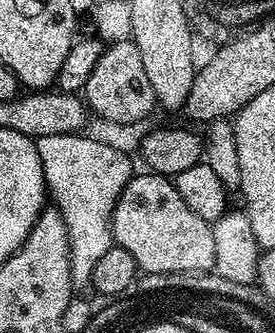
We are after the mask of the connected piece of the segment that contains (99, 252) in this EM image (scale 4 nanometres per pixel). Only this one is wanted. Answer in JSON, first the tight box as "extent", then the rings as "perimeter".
{"extent":[36,133,131,286],"perimeter":[[[64,133],[63,135],[47,135],[36,138],[39,159],[45,172],[45,188],[52,204],[63,215],[63,223],[67,223],[69,236],[69,258],[71,259],[71,275],[74,286],[88,286],[93,279],[93,268],[100,257],[113,246],[111,231],[111,215],[115,211],[115,203],[127,187],[131,176],[129,157],[120,153],[113,145],[104,145],[93,137],[85,137],[81,133]]]}

